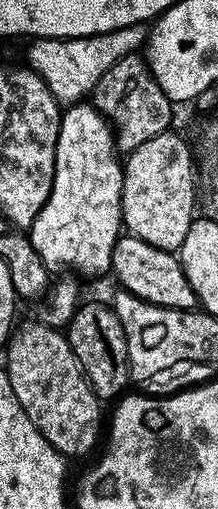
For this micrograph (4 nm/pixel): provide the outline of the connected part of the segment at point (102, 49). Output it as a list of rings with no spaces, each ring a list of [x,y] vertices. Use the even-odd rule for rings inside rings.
[[[145,23],[130,24],[126,28],[114,28],[114,32],[102,32],[81,38],[34,38],[27,44],[27,65],[50,88],[56,103],[62,108],[81,105],[91,95],[92,89],[102,80],[102,75],[122,56],[139,51],[148,41],[149,27]]]

